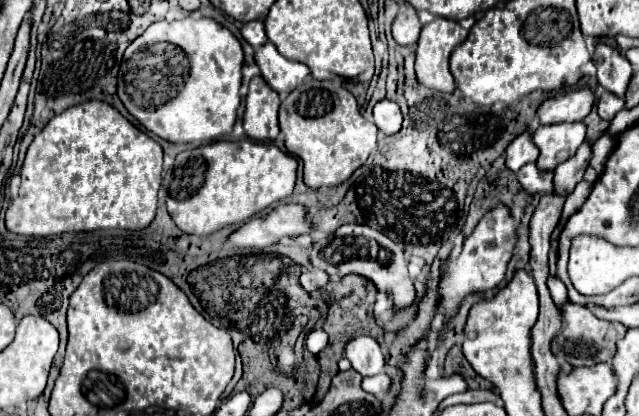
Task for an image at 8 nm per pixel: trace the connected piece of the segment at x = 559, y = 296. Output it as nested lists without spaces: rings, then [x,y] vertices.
[[[548,276],[548,290],[556,302],[556,306],[560,308],[564,302],[568,302],[568,296],[566,296],[566,288],[564,284],[556,278],[556,276]]]

